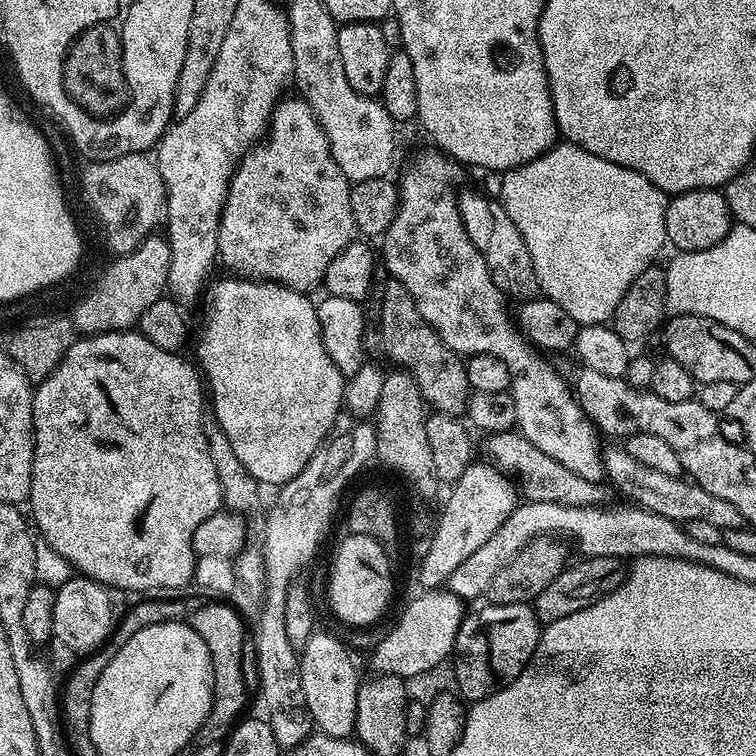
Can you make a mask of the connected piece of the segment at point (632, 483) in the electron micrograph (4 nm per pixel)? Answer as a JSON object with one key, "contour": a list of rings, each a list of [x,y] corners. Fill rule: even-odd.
{"contour":[[[623,446],[605,447],[602,455],[607,483],[618,492],[620,490],[627,501],[645,508],[648,512],[662,514],[681,526],[687,526],[690,522],[710,522],[721,530],[745,527],[744,518],[736,506],[730,506],[730,502],[725,502],[722,498],[702,490],[702,486],[693,484],[691,479],[667,476],[658,470],[650,470],[642,466],[642,462],[630,458],[630,454]]]}

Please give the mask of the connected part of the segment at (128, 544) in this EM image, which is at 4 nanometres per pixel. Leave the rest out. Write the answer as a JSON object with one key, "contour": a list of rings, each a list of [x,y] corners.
{"contour":[[[138,330],[100,332],[96,336],[78,338],[72,343],[60,365],[47,378],[39,381],[32,393],[36,445],[30,494],[26,501],[27,507],[32,507],[31,523],[39,539],[62,554],[62,558],[66,558],[66,562],[70,562],[81,577],[96,580],[108,588],[123,589],[128,594],[148,594],[153,588],[187,589],[193,583],[197,559],[196,551],[192,549],[194,530],[198,530],[198,526],[202,526],[206,518],[222,508],[218,470],[214,470],[214,458],[210,458],[210,446],[206,446],[204,433],[206,384],[197,365],[191,359],[183,360],[182,357],[180,352],[167,352],[154,346],[154,342],[150,342],[150,338],[146,338]]]}

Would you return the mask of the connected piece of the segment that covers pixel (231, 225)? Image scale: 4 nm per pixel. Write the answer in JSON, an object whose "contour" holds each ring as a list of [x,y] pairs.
{"contour":[[[292,94],[292,97],[290,96],[281,99],[280,103],[276,105],[276,109],[272,112],[272,120],[268,123],[266,135],[259,142],[252,145],[250,151],[241,158],[235,174],[232,175],[232,181],[228,187],[228,201],[224,203],[222,218],[218,226],[218,260],[221,265],[225,264],[228,267],[227,271],[229,273],[241,278],[272,280],[276,284],[293,288],[296,292],[308,294],[311,293],[311,288],[319,289],[323,285],[326,266],[330,266],[330,262],[334,262],[334,257],[347,244],[351,244],[353,240],[357,239],[358,233],[354,222],[354,214],[350,211],[352,184],[342,174],[342,170],[338,170],[338,162],[334,162],[334,158],[330,154],[330,142],[318,122],[314,110],[310,110],[310,106],[299,95]]]}

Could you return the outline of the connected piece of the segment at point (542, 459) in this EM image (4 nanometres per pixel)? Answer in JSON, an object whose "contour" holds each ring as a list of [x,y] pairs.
{"contour":[[[517,431],[497,432],[487,437],[486,452],[488,457],[502,472],[510,475],[516,482],[521,495],[527,500],[554,502],[562,506],[594,508],[613,503],[613,489],[604,482],[590,482],[590,478],[578,478],[574,470],[566,470],[562,462],[542,454],[533,443]]]}

